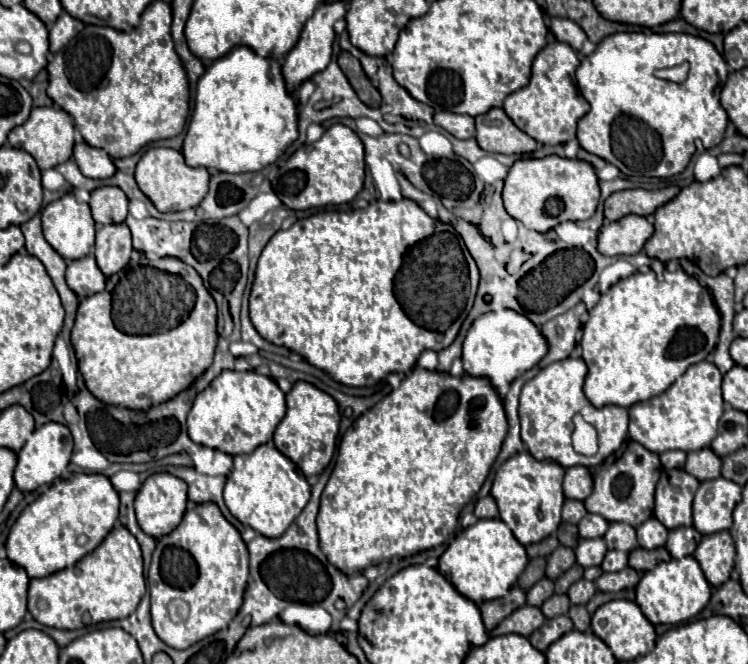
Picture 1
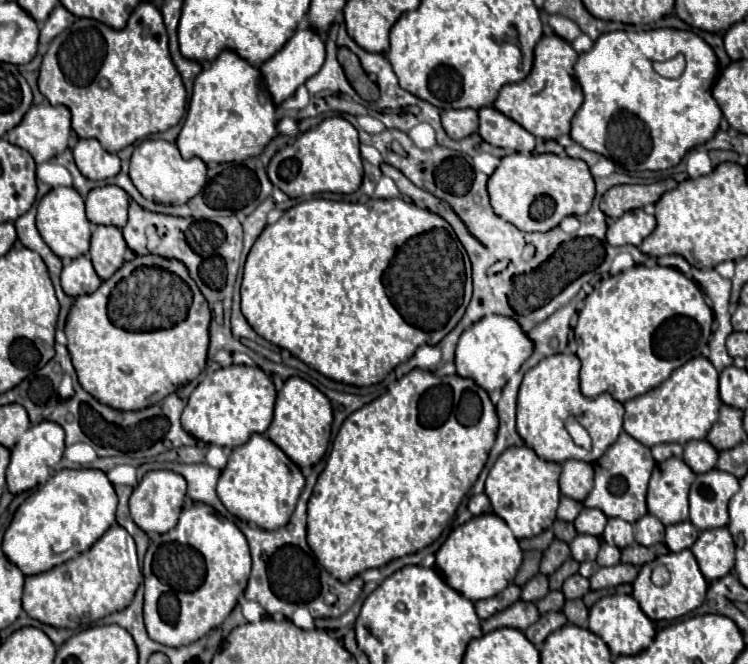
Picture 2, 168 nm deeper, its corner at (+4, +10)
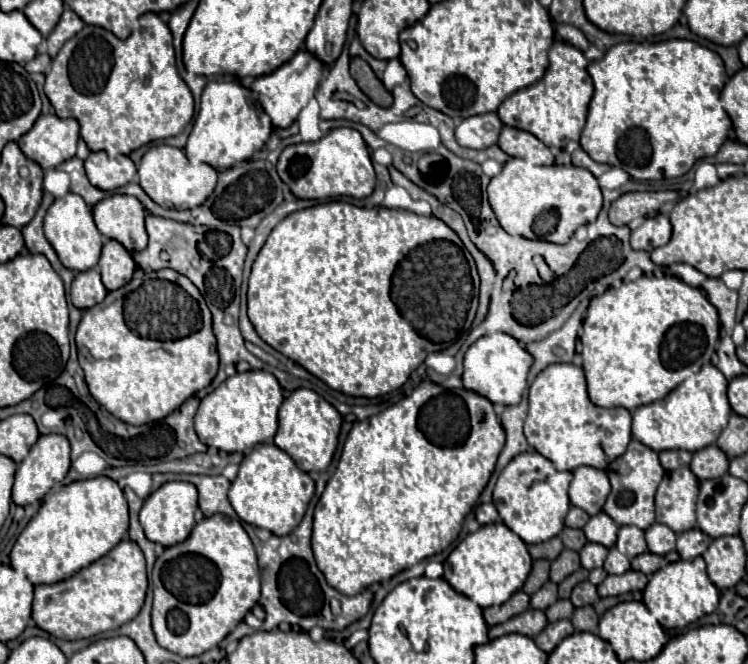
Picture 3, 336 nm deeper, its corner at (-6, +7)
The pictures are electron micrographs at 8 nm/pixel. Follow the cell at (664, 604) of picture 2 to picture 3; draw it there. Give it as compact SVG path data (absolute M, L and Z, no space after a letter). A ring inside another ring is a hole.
M696 557L690 561L680 559L674 563L668 563L666 567L662 567L660 571L656 571L650 577L650 581L644 589L644 603L646 603L648 611L666 629L686 627L686 625L694 623L696 619L700 619L702 615L712 613L718 607L718 597L720 597L720 591L710 581L710 577L706 573L706 563L702 557Z

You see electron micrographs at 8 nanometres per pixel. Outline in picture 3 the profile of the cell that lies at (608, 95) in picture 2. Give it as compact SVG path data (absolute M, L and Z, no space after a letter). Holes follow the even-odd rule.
M624 41L610 47L600 61L590 61L588 73L594 83L594 97L590 101L584 141L580 137L580 145L594 161L620 167L638 181L670 179L688 173L698 159L712 157L720 149L732 127L732 121L720 103L720 91L726 83L724 61L718 53L696 41Z

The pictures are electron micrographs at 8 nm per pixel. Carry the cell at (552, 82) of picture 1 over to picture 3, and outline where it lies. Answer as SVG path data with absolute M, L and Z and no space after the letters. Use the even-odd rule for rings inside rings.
M556 41L548 51L548 69L540 81L512 93L498 107L498 115L504 125L528 131L536 135L548 147L566 147L568 141L578 141L580 131L586 123L588 103L592 99L594 87L588 75L588 59L574 45Z

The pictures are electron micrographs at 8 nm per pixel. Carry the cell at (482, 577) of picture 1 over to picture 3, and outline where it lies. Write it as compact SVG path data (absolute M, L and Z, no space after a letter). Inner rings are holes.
M502 521L482 525L478 531L464 537L458 547L446 559L450 577L444 577L458 593L470 597L482 609L490 605L502 605L508 601L518 589L522 589L530 569L532 557L526 549L526 543L508 529Z

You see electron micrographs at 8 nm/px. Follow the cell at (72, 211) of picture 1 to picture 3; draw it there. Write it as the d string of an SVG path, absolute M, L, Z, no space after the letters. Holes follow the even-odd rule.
M68 193L50 205L44 217L44 233L54 251L58 253L62 265L66 265L70 271L74 273L86 271L98 263L102 249L102 235L92 219L92 209L76 193Z

